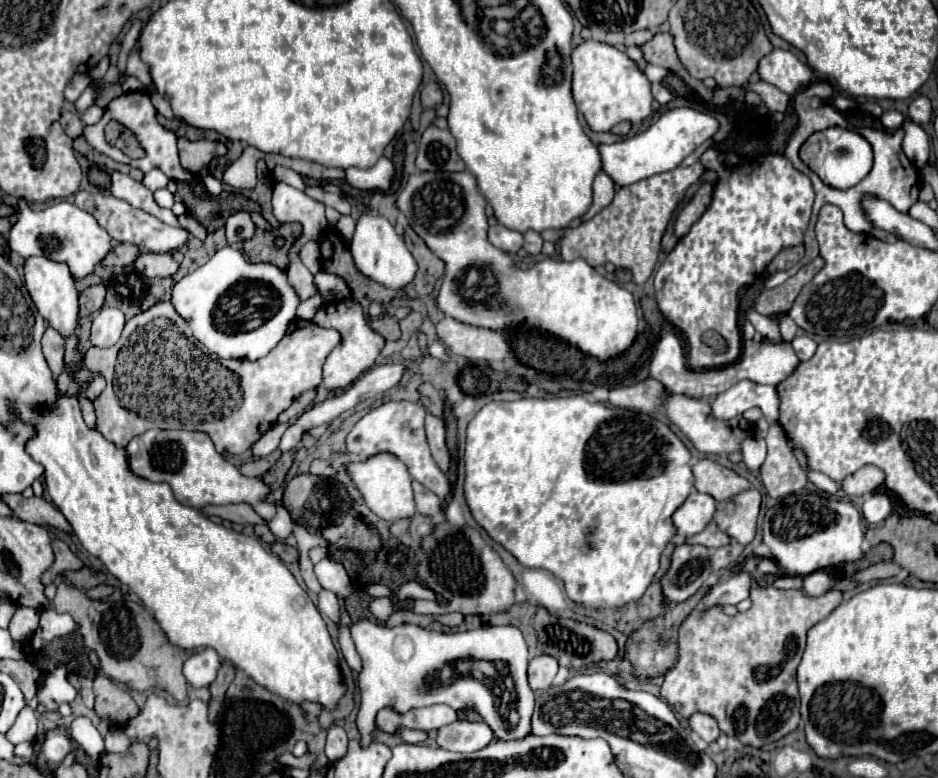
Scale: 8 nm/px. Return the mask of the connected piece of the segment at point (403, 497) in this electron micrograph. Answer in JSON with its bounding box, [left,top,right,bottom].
[347,453,417,523]

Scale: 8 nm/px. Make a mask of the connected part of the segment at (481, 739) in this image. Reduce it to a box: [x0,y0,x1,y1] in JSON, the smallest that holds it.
[437,721,495,751]

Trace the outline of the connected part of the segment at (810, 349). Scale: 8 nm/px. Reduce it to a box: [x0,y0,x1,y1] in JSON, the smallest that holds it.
[791,335,817,361]

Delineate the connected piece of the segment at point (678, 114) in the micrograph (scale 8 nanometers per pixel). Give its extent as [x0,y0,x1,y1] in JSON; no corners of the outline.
[599,107,719,187]

